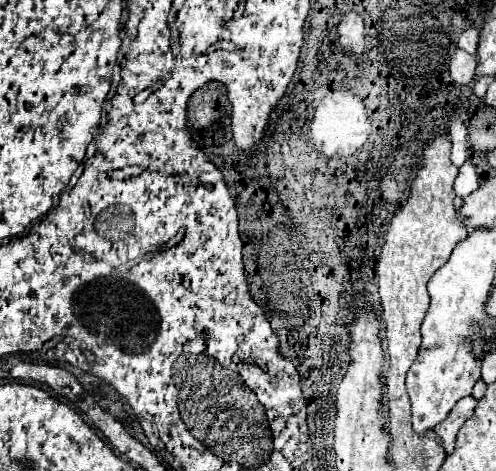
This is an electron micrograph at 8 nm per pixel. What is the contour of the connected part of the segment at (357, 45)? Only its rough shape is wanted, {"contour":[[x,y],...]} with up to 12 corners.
{"contour":[[356,11],[342,17],[336,43],[356,57],[364,53],[364,21]]}

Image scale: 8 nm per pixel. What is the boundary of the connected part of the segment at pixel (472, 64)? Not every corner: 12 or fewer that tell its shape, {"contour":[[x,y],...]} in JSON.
{"contour":[[456,49],[448,63],[454,83],[472,85],[476,57]]}

